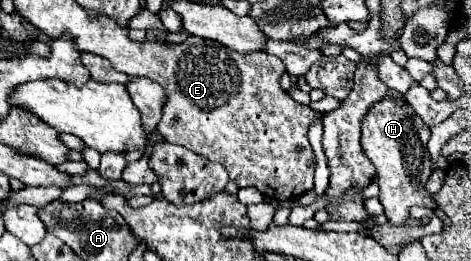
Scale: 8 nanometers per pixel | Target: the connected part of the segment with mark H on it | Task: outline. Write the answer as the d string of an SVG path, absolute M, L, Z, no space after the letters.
M386 96L376 102L362 120L360 146L378 172L380 202L390 224L406 224L412 206L436 208L436 202L426 192L426 180L430 178L430 154L428 154L430 128L404 98Z

